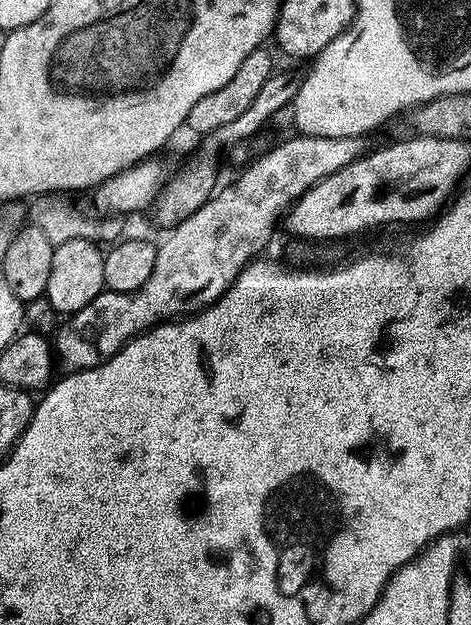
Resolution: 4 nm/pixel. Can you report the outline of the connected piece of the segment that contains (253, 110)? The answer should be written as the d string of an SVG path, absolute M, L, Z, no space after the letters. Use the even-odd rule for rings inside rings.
M274 71L271 78L267 78L266 84L259 89L259 95L255 97L255 102L247 106L246 112L239 114L239 118L234 118L231 122L219 126L217 130L211 130L201 141L200 151L192 158L186 159L185 165L177 173L170 175L166 179L165 185L161 187L161 192L157 195L155 203L152 205L151 212L161 216L162 229L173 228L183 218L191 218L199 206L203 206L213 193L218 191L217 184L217 156L213 152L221 152L228 144L237 144L240 140L249 140L272 116L277 116L281 111L288 109L293 103L295 94L301 88L302 73Z

